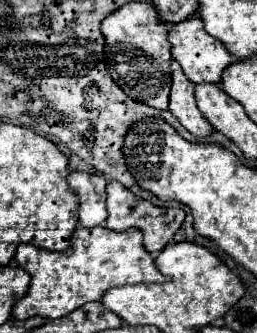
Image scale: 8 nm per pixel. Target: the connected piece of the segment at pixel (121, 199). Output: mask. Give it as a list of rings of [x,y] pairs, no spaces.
[[[109,181],[109,185],[107,185],[107,211],[109,211],[109,217],[105,221],[105,227],[113,229],[113,231],[127,231],[131,227],[137,227],[143,233],[143,243],[149,253],[163,251],[165,245],[169,245],[173,241],[175,233],[179,231],[179,227],[185,221],[185,213],[181,209],[157,207],[157,205],[137,197],[135,193],[131,193],[127,187],[123,187],[117,181]]]

